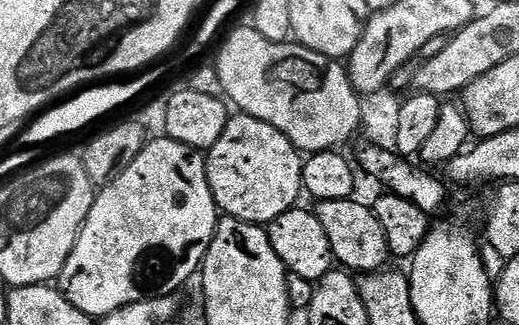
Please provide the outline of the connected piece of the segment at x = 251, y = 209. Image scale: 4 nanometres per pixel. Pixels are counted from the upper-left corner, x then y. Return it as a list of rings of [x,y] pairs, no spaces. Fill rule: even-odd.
[[[245,114],[231,115],[224,134],[220,134],[220,142],[212,146],[206,153],[206,173],[208,186],[212,190],[212,198],[218,204],[219,213],[231,220],[243,220],[249,224],[270,225],[280,214],[299,203],[298,196],[302,190],[303,153],[294,147],[294,143],[284,134],[276,130],[276,126],[268,126],[268,122],[260,122],[260,118],[252,118]]]

